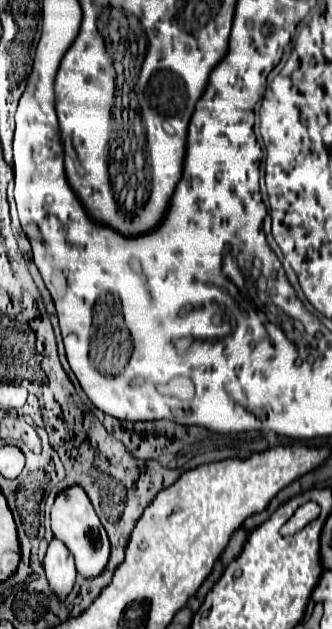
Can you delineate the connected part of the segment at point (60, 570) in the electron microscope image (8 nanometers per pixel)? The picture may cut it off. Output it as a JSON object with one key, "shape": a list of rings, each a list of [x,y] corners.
{"shape":[[[52,538],[44,556],[44,570],[48,576],[48,582],[56,596],[66,598],[66,594],[74,586],[76,578],[76,568],[74,568],[74,558],[66,544],[58,538]]]}

